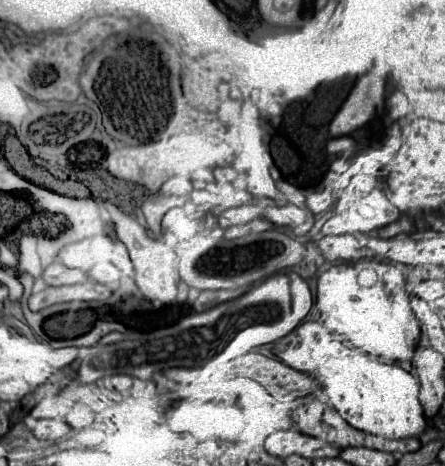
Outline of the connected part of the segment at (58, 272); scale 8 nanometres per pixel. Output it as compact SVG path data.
M53 262L51 266L45 268L43 280L47 286L69 286L69 284L85 282L87 276L81 270L71 270L71 268L65 268L61 262Z

